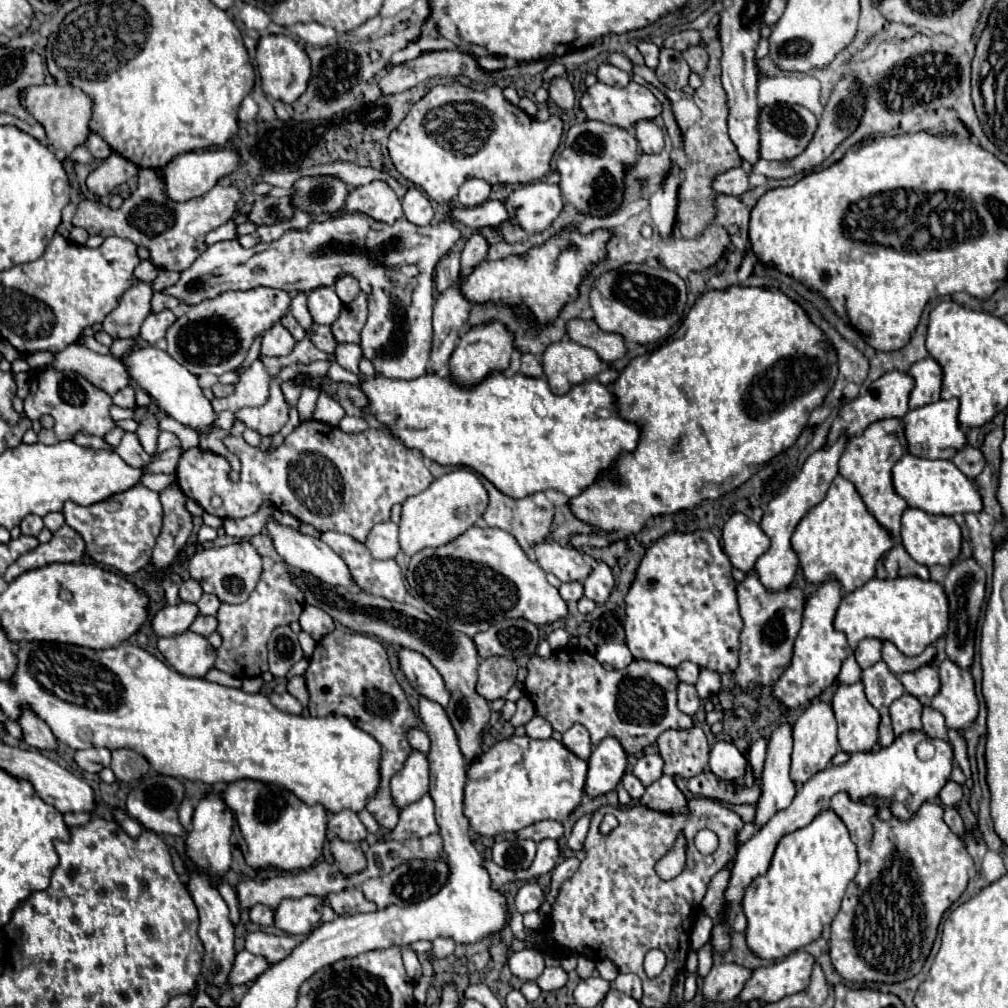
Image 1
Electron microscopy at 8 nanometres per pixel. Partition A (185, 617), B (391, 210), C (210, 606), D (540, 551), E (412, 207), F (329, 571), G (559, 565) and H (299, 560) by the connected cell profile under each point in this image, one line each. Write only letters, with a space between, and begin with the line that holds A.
A
B
C
D G
E
F H

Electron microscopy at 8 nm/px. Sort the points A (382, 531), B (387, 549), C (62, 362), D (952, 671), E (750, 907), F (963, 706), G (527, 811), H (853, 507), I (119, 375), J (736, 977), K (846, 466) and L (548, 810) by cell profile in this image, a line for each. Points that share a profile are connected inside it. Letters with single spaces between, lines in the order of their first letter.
A B
C I
D F
E
G L
H
J
K

